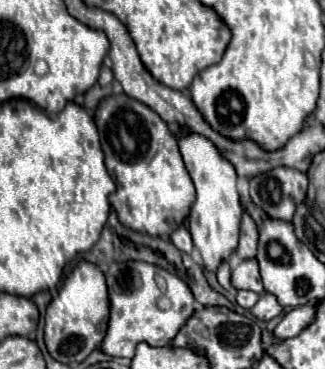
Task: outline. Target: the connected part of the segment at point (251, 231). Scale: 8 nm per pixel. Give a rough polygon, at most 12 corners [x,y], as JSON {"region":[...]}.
{"region":[[242,214],[240,258],[254,258],[258,226],[250,214]]}

